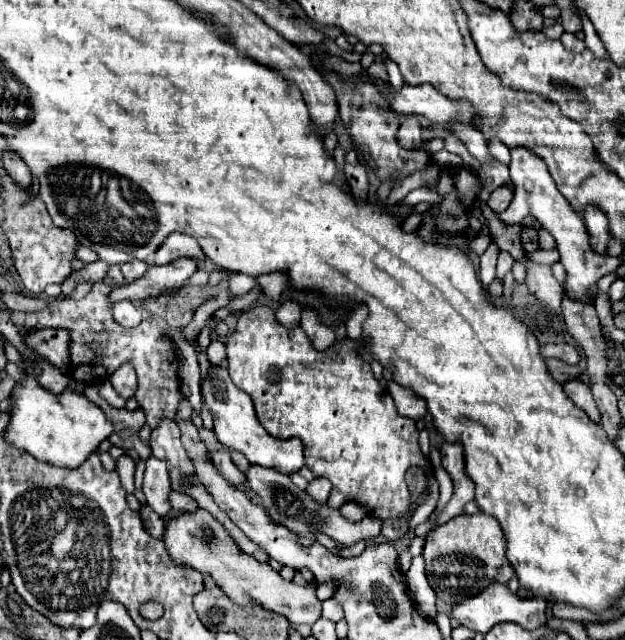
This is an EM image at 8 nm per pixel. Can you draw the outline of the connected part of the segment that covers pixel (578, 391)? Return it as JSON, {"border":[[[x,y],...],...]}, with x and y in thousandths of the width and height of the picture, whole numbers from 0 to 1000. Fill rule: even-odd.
{"border":[[[907,595],[907,598],[901,598],[901,608],[907,611],[907,620],[926,636],[926,639],[933,639],[952,661],[958,661],[958,655],[962,655],[962,648],[958,648],[958,642],[955,642],[955,633],[952,633],[952,627],[949,627],[949,617],[946,617],[946,608],[942,608],[942,602],[936,602],[933,595]]]}

